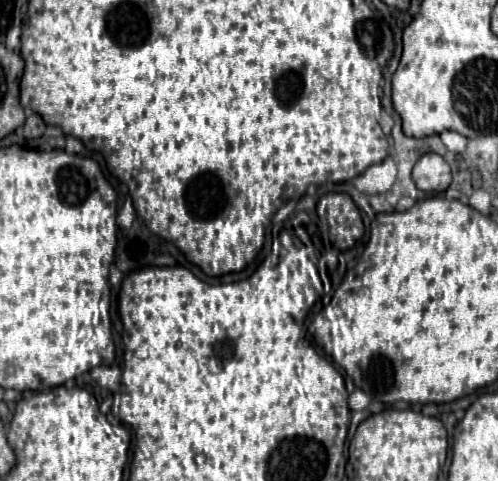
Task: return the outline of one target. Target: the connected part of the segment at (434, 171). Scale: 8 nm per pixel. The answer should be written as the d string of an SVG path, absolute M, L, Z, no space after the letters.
M426 153L414 165L412 177L418 189L444 193L450 185L450 165L444 161L442 155Z

